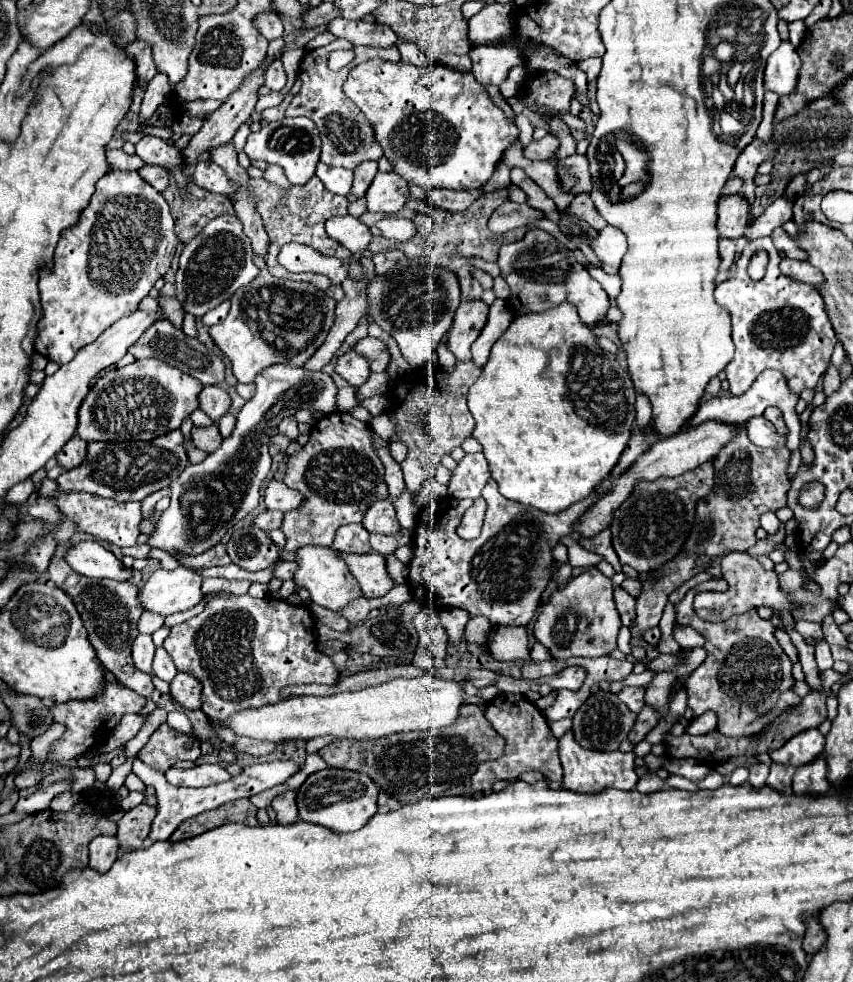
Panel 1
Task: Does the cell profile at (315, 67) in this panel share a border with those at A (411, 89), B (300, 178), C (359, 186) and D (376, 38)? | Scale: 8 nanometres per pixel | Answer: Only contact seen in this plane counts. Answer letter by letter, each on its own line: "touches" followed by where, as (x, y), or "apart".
A: touches (358, 106)
B: touches (316, 128)
C: touches (363, 162)
D: touches (364, 45)

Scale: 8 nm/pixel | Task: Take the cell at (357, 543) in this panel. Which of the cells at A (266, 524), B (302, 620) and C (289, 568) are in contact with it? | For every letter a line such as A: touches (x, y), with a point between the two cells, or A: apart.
A: apart
B: apart
C: apart

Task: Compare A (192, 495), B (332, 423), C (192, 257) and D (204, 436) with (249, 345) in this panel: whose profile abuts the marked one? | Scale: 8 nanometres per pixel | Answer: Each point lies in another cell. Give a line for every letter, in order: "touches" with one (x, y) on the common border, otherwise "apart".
A: touches (277, 364)
B: apart
C: touches (252, 279)
D: apart

